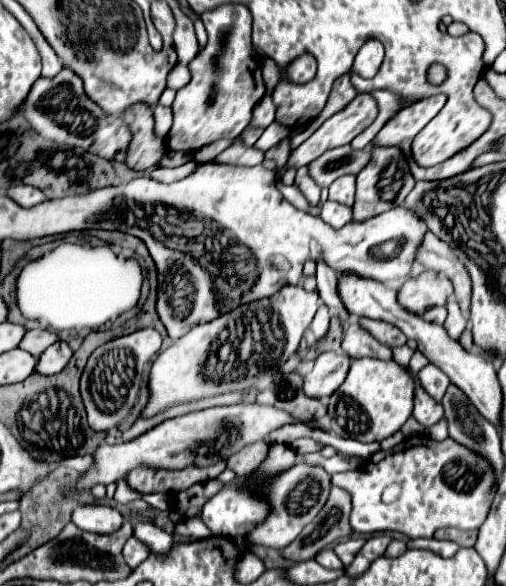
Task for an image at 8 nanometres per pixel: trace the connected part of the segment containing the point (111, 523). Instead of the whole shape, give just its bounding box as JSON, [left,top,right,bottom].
[71,505,123,533]

